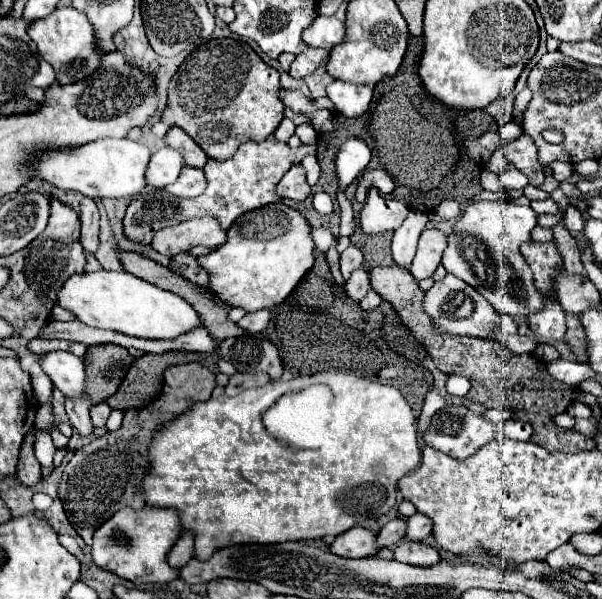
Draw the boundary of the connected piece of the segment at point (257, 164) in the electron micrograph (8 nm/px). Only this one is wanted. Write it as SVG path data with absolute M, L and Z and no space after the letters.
M269 135L261 143L247 141L237 149L237 153L231 159L227 159L227 161L211 161L209 159L205 163L203 171L207 177L207 189L199 197L183 199L183 197L169 195L167 189L155 189L155 191L141 193L127 207L127 213L123 217L123 233L127 239L131 239L135 243L149 245L153 235L159 229L173 227L185 219L197 219L197 217L205 217L205 215L215 217L219 221L219 225L223 229L227 229L245 211L279 201L275 187L281 181L281 177L289 171L289 167L293 163L299 163L303 157L307 157L315 151L317 151L315 143L291 149L287 143L277 141L273 135Z

